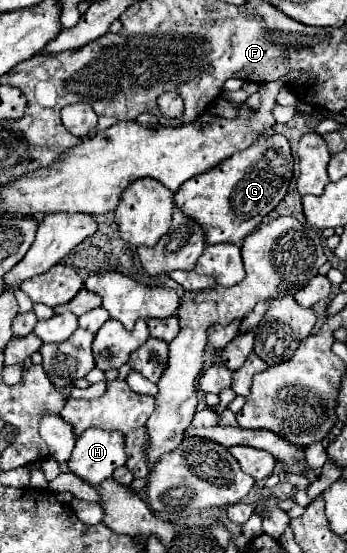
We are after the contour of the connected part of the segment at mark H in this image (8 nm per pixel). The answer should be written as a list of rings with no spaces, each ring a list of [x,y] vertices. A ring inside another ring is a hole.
[[[88,428],[76,438],[72,458],[68,460],[70,470],[96,486],[106,480],[118,466],[126,464],[124,434],[118,430]]]

